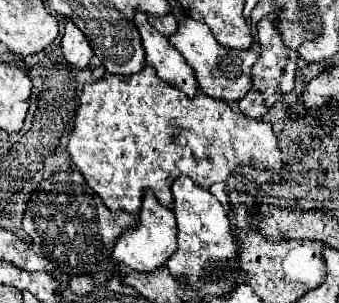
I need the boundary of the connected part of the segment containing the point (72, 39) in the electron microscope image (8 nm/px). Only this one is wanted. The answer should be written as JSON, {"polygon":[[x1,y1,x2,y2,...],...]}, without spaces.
{"polygon":[[65,19,65,33,61,39,61,47,63,47,65,61,75,67,87,67,94,55,85,35,71,19]]}

